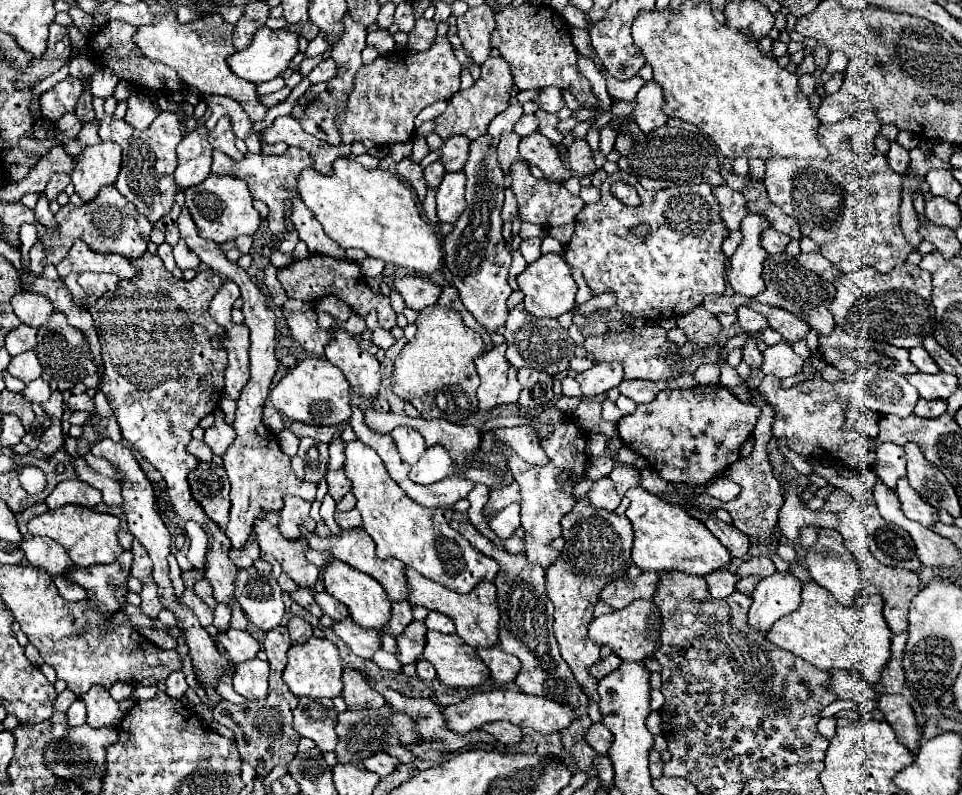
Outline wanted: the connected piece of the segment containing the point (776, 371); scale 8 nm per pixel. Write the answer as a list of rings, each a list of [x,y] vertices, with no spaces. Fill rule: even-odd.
[[[778,342],[764,350],[764,364],[762,364],[764,374],[788,378],[788,376],[796,376],[802,370],[802,366],[804,366],[804,358],[794,354],[790,344],[786,342]]]

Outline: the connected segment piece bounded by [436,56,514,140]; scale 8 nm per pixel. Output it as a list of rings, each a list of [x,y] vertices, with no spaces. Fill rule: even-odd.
[[[490,56],[482,64],[482,76],[480,76],[480,80],[476,80],[470,90],[458,92],[458,94],[454,94],[448,100],[446,112],[436,118],[436,134],[440,138],[462,134],[462,136],[466,136],[470,140],[482,136],[486,132],[490,120],[508,108],[510,96],[512,96],[512,86],[514,86],[514,80],[512,80],[508,62],[502,56],[496,56],[496,58]]]

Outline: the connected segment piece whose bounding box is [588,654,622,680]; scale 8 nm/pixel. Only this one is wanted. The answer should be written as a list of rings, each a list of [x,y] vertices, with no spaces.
[[[610,654],[610,656],[604,656],[600,662],[596,662],[594,666],[590,666],[588,672],[590,672],[596,680],[602,680],[602,678],[608,676],[610,672],[614,672],[620,664],[622,664],[622,660],[620,660],[618,656],[614,656],[614,654]]]

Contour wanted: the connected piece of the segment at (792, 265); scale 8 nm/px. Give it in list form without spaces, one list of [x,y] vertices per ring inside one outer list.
[[[782,252],[780,256],[768,256],[768,260],[764,262],[762,278],[766,288],[756,296],[758,302],[778,306],[796,314],[800,320],[808,322],[810,328],[814,328],[818,334],[830,334],[834,330],[834,318],[828,312],[828,304],[834,298],[834,286],[812,274],[810,270],[802,268],[794,256],[788,256],[786,252]]]

